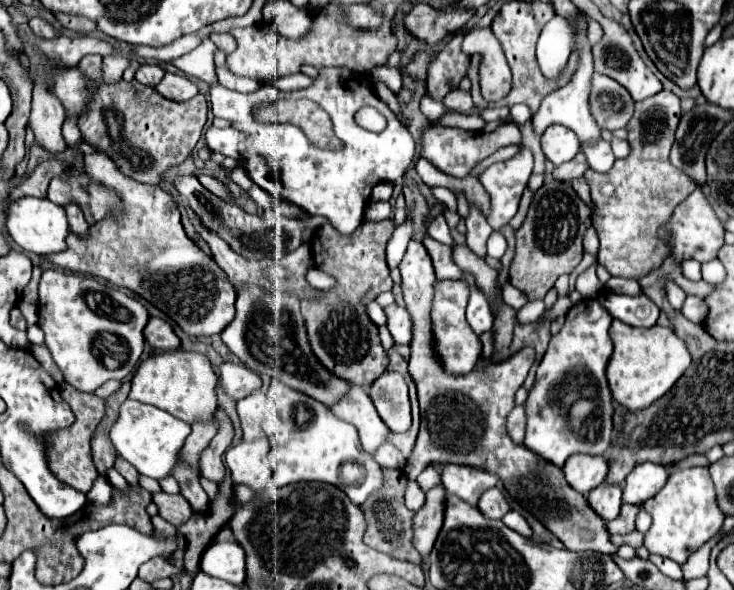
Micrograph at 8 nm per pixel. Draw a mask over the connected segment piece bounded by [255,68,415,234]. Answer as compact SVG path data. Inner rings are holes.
M321 68L311 86L295 92L285 92L285 98L307 98L317 102L331 118L335 136L343 142L343 150L321 150L307 140L305 132L293 124L271 124L255 128L255 152L263 156L279 174L283 190L281 198L299 206L307 214L325 216L341 234L351 234L363 220L375 184L403 178L413 161L415 141L388 106L373 94L373 84L367 74L349 68ZM363 106L377 108L387 121L383 132L375 134L355 122L355 112Z

